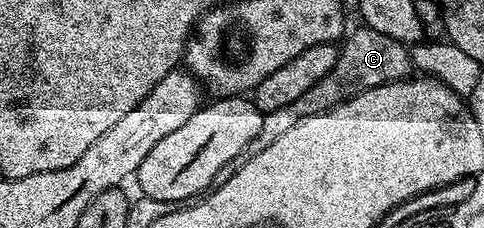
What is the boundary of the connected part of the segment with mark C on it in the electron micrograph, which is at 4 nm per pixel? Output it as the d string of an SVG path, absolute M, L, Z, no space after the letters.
M366 27L358 28L352 33L350 30L346 34L339 50L337 63L333 63L333 71L329 71L329 75L325 75L325 79L321 79L321 83L313 83L313 87L309 87L309 91L305 91L305 95L299 96L293 103L289 103L277 111L264 113L261 131L257 135L257 139L252 139L245 147L245 151L241 151L241 155L229 159L229 163L225 163L225 167L221 167L221 171L217 171L217 175L213 175L214 187L225 187L225 183L229 183L229 179L233 179L233 175L237 175L237 171L241 171L241 167L245 167L245 163L249 163L249 159L253 159L253 155L265 151L265 147L269 147L269 143L281 139L281 135L285 135L285 131L289 131L289 127L297 127L297 123L301 123L301 119L309 119L313 115L329 111L340 105L341 102L363 93L366 89L372 89L390 81L401 81L412 76L413 68L408 46L397 39L389 39L389 35L381 35L381 31L373 31Z

